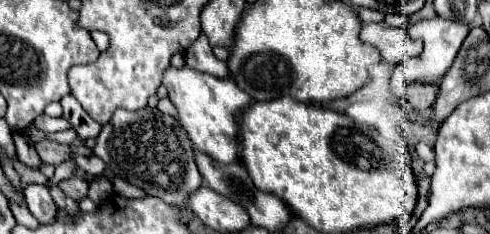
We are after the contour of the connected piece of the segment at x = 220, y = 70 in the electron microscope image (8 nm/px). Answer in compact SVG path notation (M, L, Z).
M201 33L199 39L185 51L185 57L187 57L187 65L195 71L203 71L203 73L209 73L209 75L215 75L215 77L229 77L227 63L219 61L213 55L205 33Z

